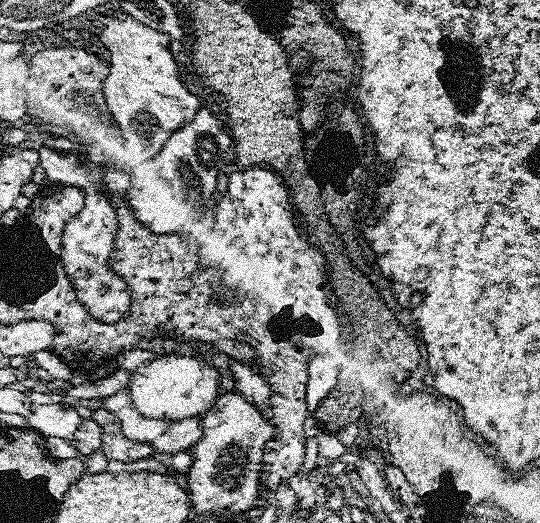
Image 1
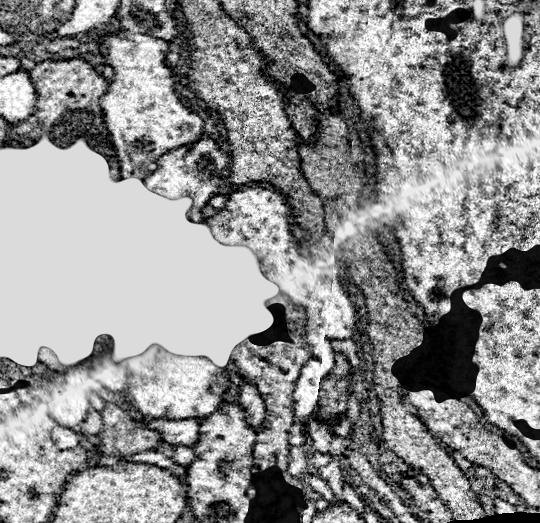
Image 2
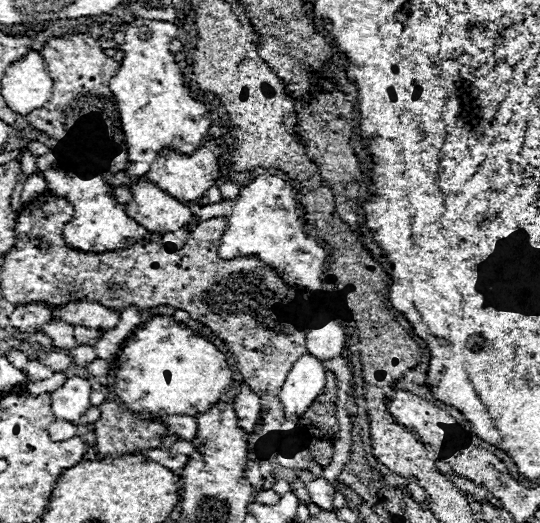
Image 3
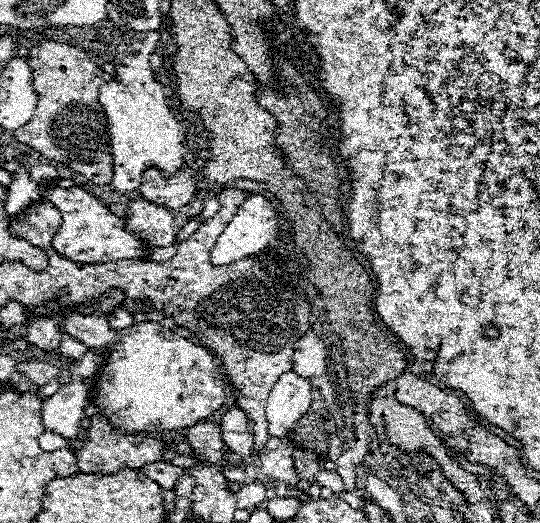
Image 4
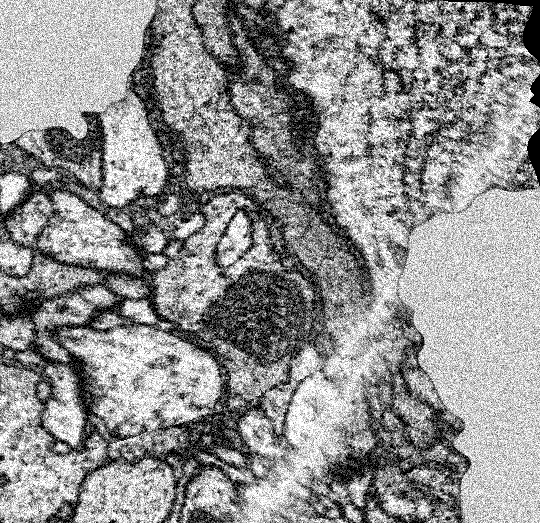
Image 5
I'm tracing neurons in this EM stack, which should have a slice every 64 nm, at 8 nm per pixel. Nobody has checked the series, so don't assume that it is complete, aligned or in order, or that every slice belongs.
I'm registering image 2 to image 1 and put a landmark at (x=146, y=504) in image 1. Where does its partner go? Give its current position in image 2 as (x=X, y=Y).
(x=143, y=494)

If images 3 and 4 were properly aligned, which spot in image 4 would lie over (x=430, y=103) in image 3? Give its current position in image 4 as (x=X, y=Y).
(x=417, y=115)

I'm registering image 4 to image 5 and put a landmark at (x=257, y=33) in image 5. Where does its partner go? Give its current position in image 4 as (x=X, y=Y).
(x=277, y=25)

